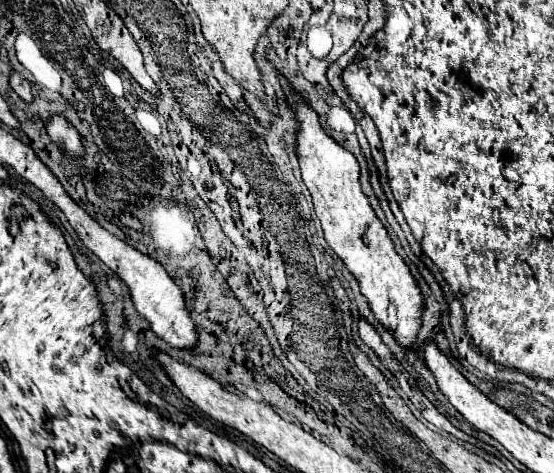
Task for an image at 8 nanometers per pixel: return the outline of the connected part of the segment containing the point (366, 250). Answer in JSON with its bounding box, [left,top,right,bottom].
[281,78,425,360]

